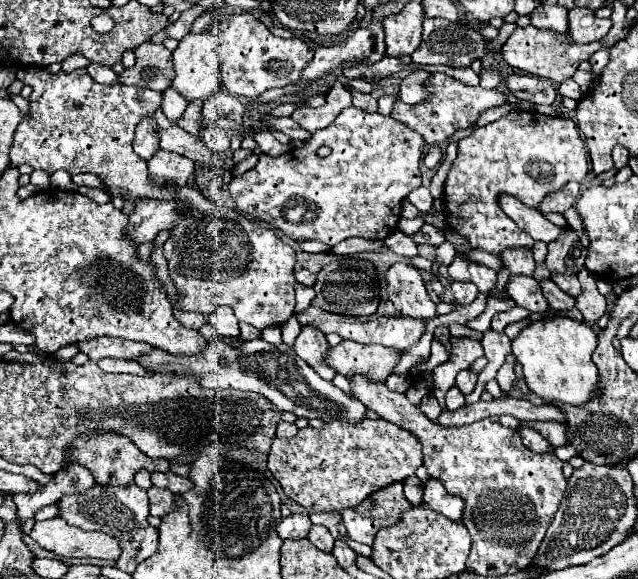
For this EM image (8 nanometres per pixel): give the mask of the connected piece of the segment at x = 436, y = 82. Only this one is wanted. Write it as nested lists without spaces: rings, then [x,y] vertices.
[[[431,73],[429,79],[423,83],[425,91],[429,93],[429,99],[417,105],[407,105],[407,103],[395,103],[391,117],[405,123],[409,129],[417,131],[427,145],[437,145],[447,141],[453,133],[465,131],[477,123],[483,111],[501,107],[507,103],[507,95],[499,89],[485,89],[481,85],[471,87],[461,83],[455,77],[449,77],[445,73]]]

